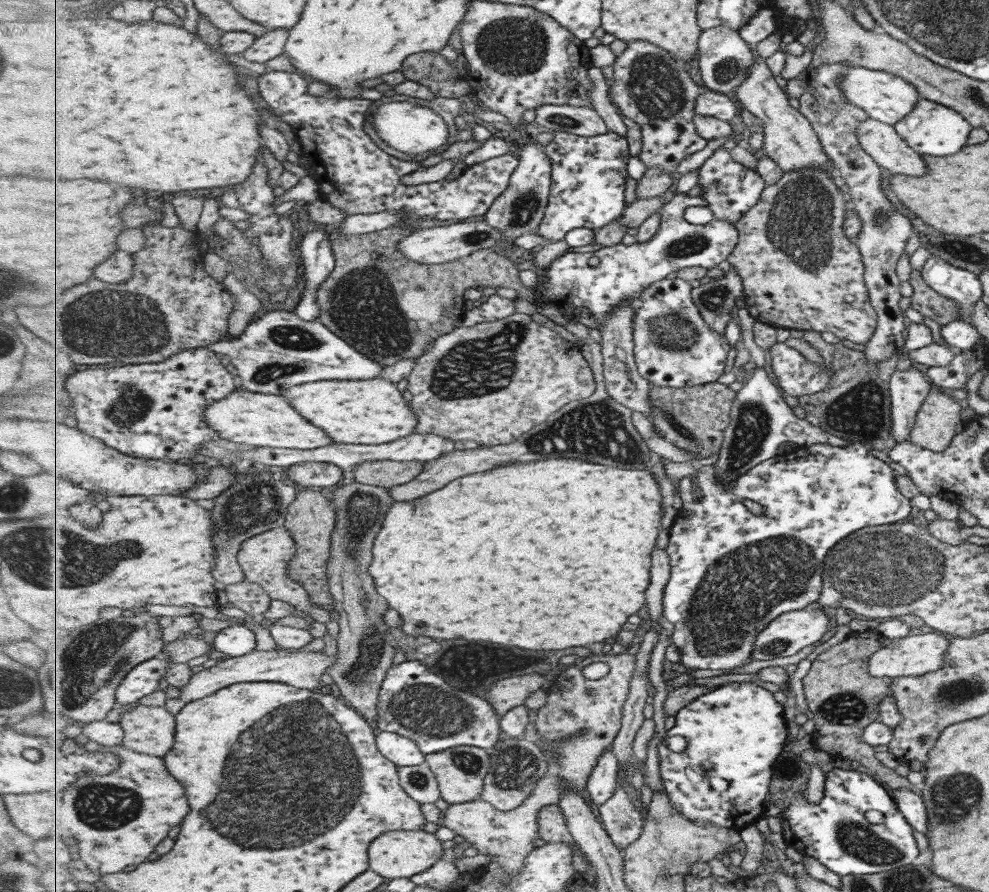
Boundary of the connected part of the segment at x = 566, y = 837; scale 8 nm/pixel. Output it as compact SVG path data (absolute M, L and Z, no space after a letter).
M557 804L547 805L539 812L539 838L547 843L569 843L576 844L574 836L569 830L567 819L563 810Z

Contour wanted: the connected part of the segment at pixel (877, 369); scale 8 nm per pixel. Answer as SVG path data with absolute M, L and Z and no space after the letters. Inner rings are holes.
M805 331L804 340L813 343L813 348L820 353L826 366L835 372L826 388L819 394L799 398L805 418L817 428L850 441L867 445L869 450L881 456L896 445L890 436L890 406L888 382L897 364L897 351L889 358L879 362L867 362L861 351L849 349L840 343L825 343L821 334Z

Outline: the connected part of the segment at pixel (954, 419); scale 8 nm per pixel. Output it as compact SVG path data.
M935 385L930 387L928 396L925 396L914 416L907 441L933 452L941 452L955 436L957 422L963 422L961 406L953 397L939 392Z

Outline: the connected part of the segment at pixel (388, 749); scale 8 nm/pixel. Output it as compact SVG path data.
M378 731L377 745L380 752L399 767L420 766L426 763L426 755L410 738Z

